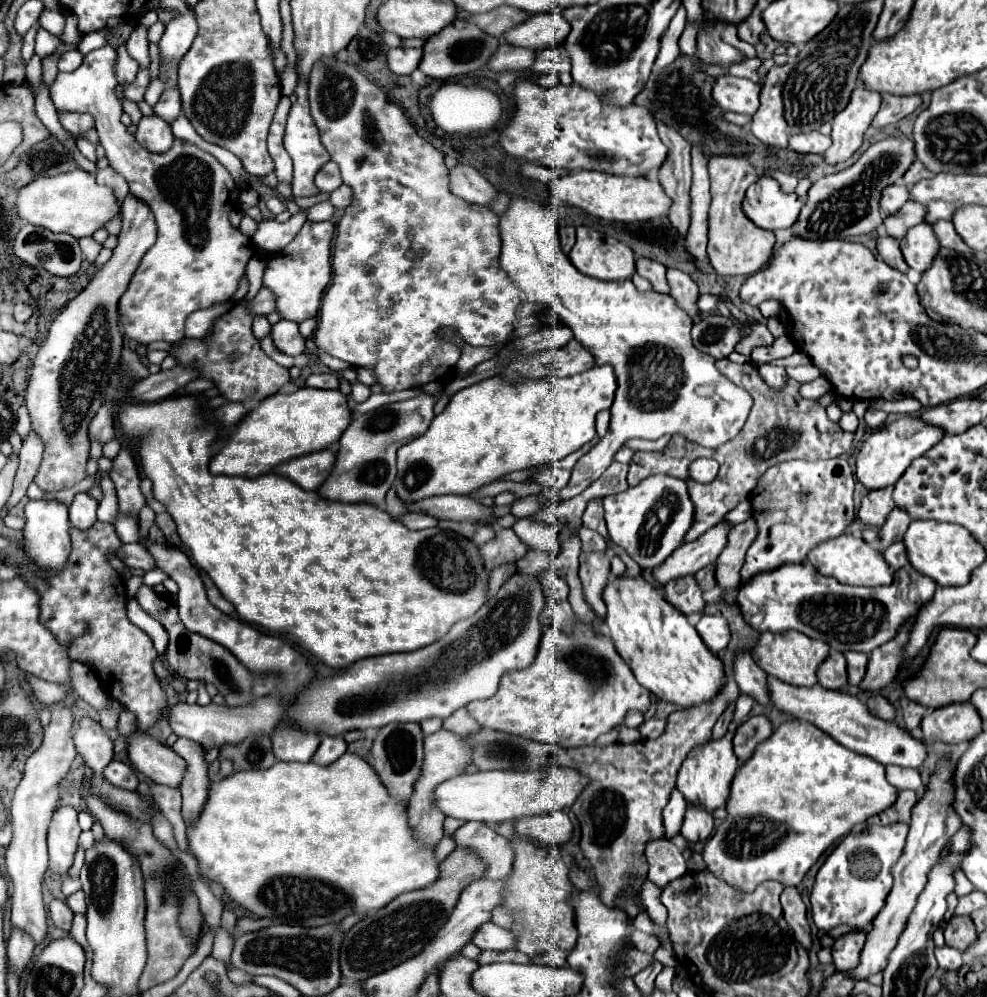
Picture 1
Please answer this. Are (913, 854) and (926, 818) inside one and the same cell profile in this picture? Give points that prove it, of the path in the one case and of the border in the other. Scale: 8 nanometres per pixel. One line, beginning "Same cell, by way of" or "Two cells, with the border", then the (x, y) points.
Same cell, by way of (914, 841)

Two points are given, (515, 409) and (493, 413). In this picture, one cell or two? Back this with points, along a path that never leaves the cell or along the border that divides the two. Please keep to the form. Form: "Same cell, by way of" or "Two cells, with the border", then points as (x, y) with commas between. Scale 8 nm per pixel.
Same cell, by way of (505, 412)

